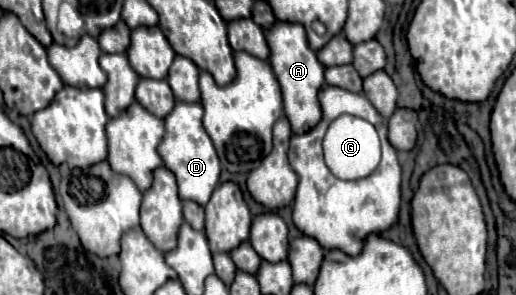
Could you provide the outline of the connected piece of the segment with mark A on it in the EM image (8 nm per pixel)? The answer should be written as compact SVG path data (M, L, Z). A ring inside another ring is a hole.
M276 21L268 31L268 45L272 47L270 65L282 87L284 113L292 125L294 133L306 133L316 127L322 119L322 109L318 103L318 91L324 85L324 65L318 61L316 53L308 47L306 29L298 23L280 23Z

